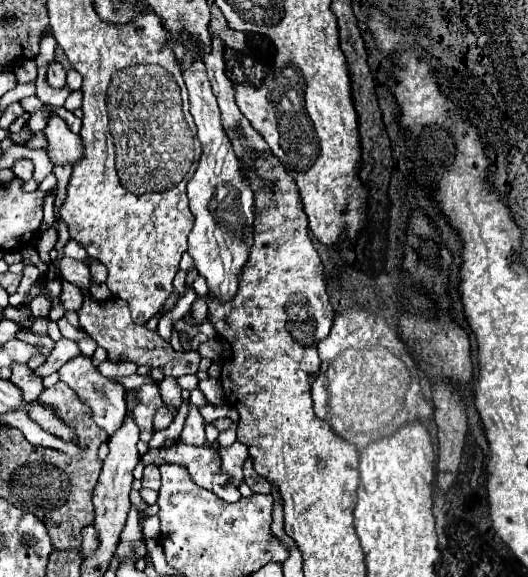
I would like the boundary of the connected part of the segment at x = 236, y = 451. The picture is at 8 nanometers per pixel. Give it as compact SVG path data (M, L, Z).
M235 441L231 447L219 449L219 455L221 455L221 467L231 477L231 481L235 485L243 483L243 471L241 471L241 467L243 467L243 463L247 459L247 447L243 443Z

